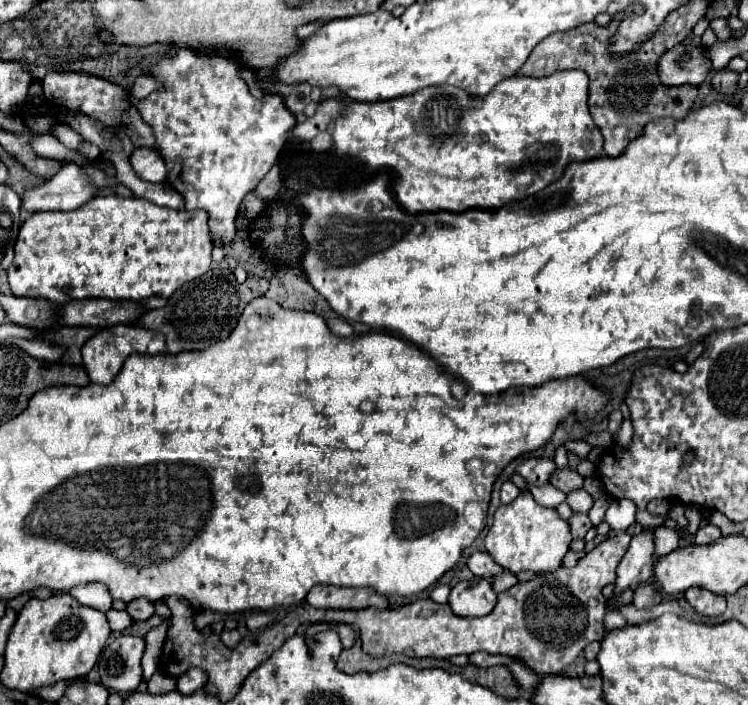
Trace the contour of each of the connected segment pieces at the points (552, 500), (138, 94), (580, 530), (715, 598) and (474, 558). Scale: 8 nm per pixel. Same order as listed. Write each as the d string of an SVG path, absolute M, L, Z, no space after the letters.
M550 483L540 485L540 487L538 485L528 485L528 491L534 497L538 497L538 503L540 505L546 505L546 507L556 507L558 503L562 503L566 499L566 495L560 493L560 491L556 491Z
M142 73L140 77L136 77L136 81L134 81L134 85L132 85L132 97L144 99L146 95L154 93L154 91L160 89L160 87L162 87L160 81L156 81L156 79L154 79L152 75L148 75L148 73Z
M574 513L572 517L570 517L570 527L572 527L572 537L574 539L582 539L586 533L588 533L588 529L592 527L592 521L590 521L590 517L588 517L588 513Z
M700 587L686 589L684 597L698 613L704 613L704 615L710 615L710 617L716 617L726 609L726 599L724 597L708 593L706 589L700 589Z
M472 551L466 559L466 565L474 575L480 575L480 577L494 577L504 571L502 567L496 565L496 561L486 551Z

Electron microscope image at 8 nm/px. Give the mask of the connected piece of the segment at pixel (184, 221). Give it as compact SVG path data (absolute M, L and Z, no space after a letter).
M94 197L76 211L38 211L20 227L14 245L14 261L8 267L10 289L16 297L42 297L56 305L70 299L106 297L106 299L146 299L152 295L170 297L184 283L204 275L212 263L212 239L208 231L208 213L178 211L160 207L136 197Z

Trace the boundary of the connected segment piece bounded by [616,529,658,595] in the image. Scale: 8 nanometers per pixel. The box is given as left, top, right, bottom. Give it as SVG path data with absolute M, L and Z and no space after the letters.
M642 531L632 537L630 549L618 565L616 579L616 595L628 587L636 587L640 583L648 583L652 577L652 565L656 561L656 549L652 541L652 531Z

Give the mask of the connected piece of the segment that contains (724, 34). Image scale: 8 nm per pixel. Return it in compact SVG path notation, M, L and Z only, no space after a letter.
M714 19L710 25L714 33L720 37L720 41L728 41L728 37L732 37L732 31L726 27L726 19Z

